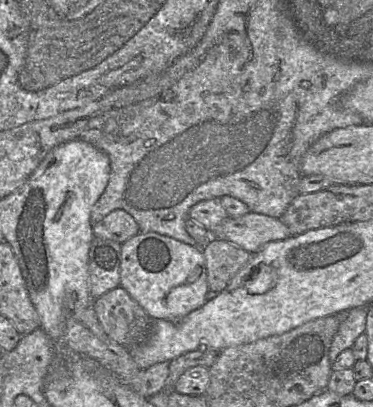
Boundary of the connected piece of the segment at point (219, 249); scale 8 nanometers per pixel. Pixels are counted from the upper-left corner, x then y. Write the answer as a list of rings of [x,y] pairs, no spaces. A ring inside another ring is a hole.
[[[214,239],[203,248],[209,290],[222,292],[252,254],[228,241]]]

